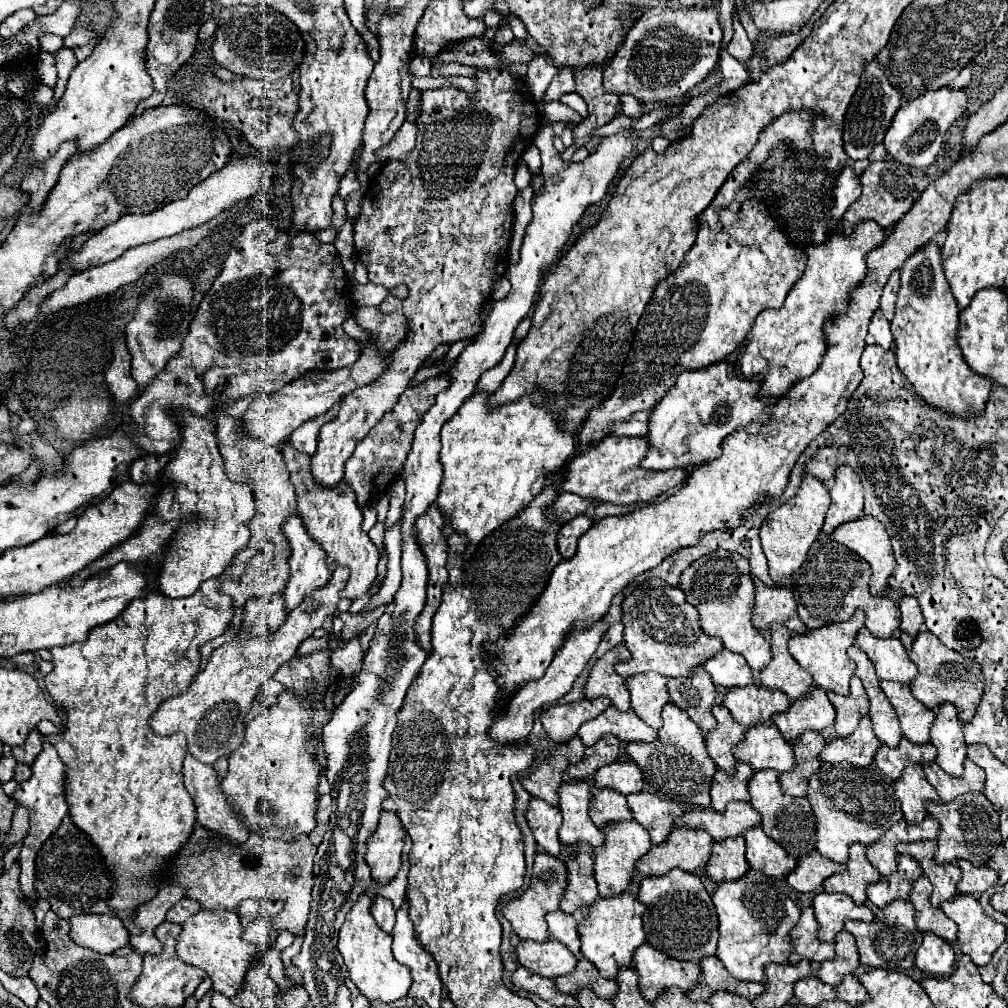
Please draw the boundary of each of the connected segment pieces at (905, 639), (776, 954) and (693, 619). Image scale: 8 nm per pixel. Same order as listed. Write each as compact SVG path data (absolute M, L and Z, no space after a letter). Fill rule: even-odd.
M906 596L900 600L900 612L902 612L902 624L900 624L900 640L910 650L914 644L914 638L924 630L924 616L920 604Z
M750 870L746 876L742 876L742 880L718 884L712 894L720 922L716 956L738 980L766 984L766 966L786 964L794 950L788 932L792 932L796 926L802 910L786 896L782 886L786 886L784 880L776 884L762 872Z
M650 578L640 584L622 604L624 610L624 644L632 652L628 662L616 664L624 678L642 672L660 672L666 678L692 676L698 666L724 650L722 640L708 636L700 628L698 610L686 602L680 588L670 588L664 580Z

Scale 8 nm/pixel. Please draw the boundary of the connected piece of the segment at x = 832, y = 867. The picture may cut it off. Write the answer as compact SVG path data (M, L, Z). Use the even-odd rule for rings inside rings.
M810 852L800 856L798 866L786 876L786 880L798 892L816 892L826 878L844 870L844 864L834 864L820 852Z

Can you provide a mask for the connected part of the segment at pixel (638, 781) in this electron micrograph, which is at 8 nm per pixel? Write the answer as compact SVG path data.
M614 762L602 766L594 776L596 788L614 788L620 794L642 792L642 772L634 762Z

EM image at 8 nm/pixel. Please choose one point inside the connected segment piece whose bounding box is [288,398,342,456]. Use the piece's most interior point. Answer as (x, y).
(304, 438)

